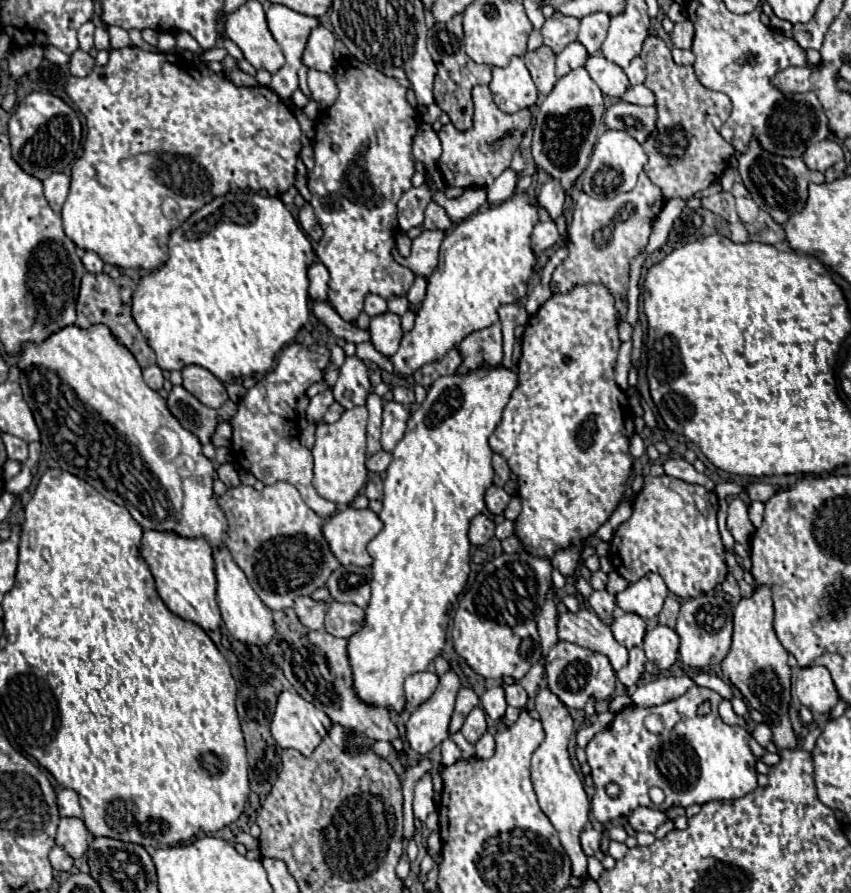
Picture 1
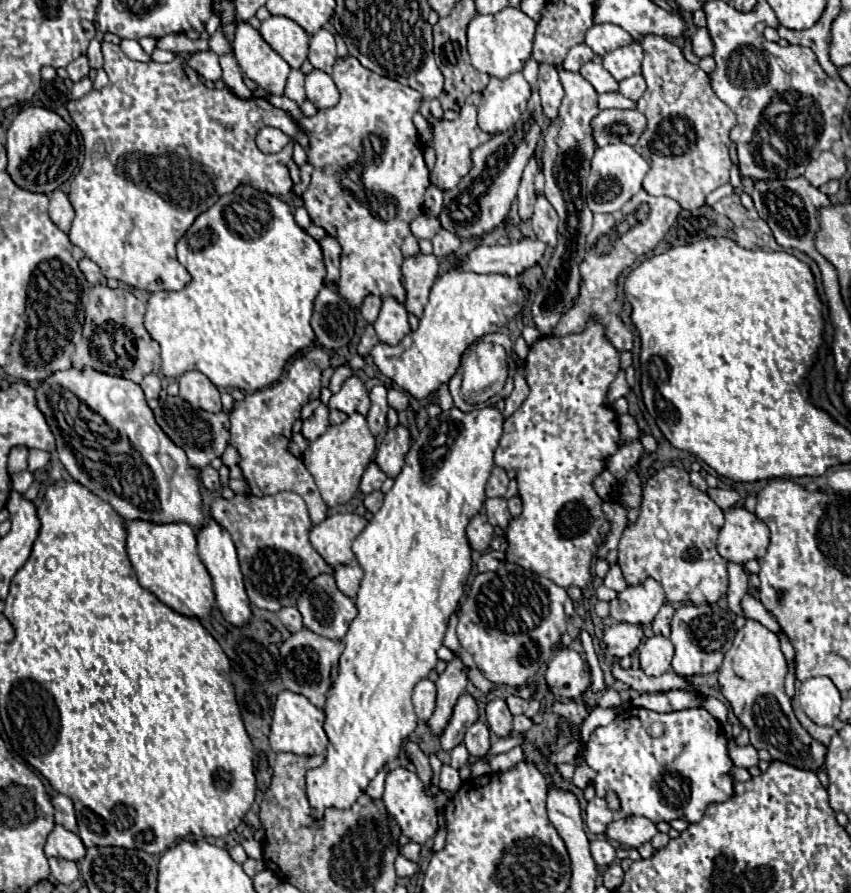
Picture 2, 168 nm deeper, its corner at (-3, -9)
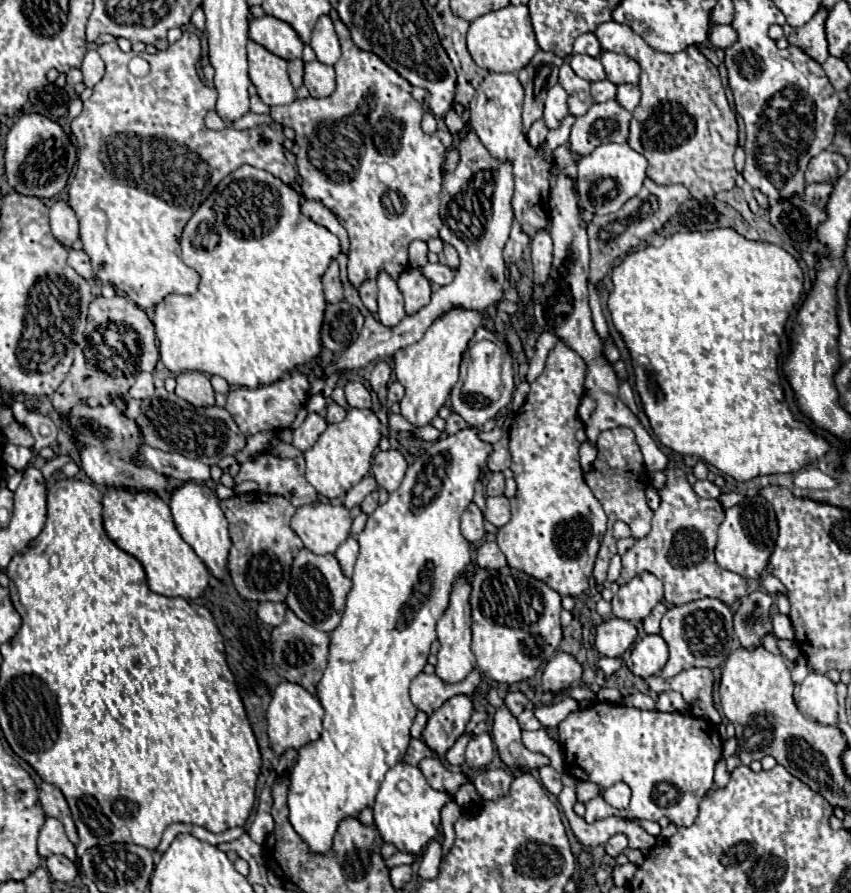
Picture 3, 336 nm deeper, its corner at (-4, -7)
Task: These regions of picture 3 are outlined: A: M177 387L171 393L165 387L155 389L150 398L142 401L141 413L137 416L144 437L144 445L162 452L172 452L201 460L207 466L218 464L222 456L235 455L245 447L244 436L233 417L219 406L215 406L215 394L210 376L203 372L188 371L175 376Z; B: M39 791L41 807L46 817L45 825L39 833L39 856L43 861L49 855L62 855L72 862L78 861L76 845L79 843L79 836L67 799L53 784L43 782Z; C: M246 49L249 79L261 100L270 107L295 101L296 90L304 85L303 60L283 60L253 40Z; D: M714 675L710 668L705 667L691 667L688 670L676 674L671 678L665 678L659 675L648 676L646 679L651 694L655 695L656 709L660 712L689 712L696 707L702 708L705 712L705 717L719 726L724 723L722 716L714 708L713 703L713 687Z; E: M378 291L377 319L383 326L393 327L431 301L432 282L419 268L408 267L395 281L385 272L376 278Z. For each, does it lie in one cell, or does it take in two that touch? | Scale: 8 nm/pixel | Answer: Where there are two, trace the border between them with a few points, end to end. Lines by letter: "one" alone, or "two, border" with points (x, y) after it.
A: two, border (174, 393), (196, 406), (214, 406)
B: two, border (46, 817), (54, 817), (63, 826), (65, 834), (76, 844)
C: two, border (288, 61), (287, 75), (290, 84), (295, 90)
D: two, border (655, 695), (661, 691), (677, 691), (691, 708)
E: two, border (396, 281), (398, 290), (403, 297), (403, 307), (406, 314)

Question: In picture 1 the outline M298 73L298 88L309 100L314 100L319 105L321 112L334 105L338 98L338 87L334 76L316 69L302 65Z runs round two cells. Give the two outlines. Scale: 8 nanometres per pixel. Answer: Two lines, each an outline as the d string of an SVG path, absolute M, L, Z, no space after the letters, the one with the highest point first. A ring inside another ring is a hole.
M305 64L302 65L301 68L299 68L299 71L297 71L298 73L298 88L300 89L300 91L302 91L302 93L304 95L307 96L307 98L309 100L312 100L312 96L311 96L311 92L310 89L308 88L308 72L309 68L307 66L305 66Z
M310 69L308 72L308 88L313 97L312 100L319 105L321 112L325 112L338 98L338 87L334 76L316 69Z

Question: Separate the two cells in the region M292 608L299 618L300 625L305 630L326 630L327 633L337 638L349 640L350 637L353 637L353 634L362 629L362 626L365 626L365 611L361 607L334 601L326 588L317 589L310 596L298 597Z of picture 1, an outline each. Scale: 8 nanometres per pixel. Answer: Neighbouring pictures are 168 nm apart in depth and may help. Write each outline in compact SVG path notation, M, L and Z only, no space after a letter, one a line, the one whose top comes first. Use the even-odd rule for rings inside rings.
M326 588L317 589L310 596L329 604L324 630L333 637L349 640L353 634L362 629L362 626L365 626L365 611L361 607L334 601Z
M311 596L298 597L292 608L305 630L324 630L325 616L329 611L327 602L313 599Z

